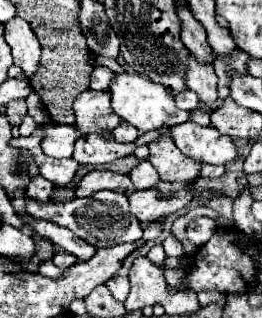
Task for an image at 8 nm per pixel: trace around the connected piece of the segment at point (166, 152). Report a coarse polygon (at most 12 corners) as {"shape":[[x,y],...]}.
{"shape":[[169,126],[149,144],[165,182],[195,182],[201,164],[175,148]]}

